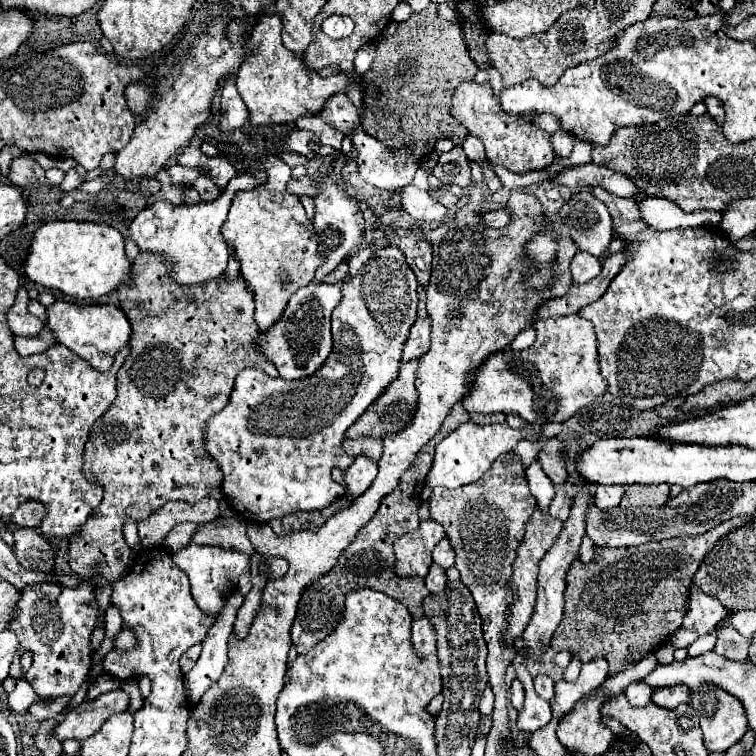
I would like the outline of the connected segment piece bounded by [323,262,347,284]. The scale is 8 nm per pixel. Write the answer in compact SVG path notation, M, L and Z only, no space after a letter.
M341 262L331 274L327 274L327 278L323 278L323 282L335 284L335 282L341 282L345 276L347 276L347 262Z

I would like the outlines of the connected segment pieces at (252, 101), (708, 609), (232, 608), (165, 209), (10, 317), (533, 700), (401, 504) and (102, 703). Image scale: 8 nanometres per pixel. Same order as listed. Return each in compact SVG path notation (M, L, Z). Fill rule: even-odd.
M263 14L251 30L251 36L247 40L247 56L237 70L235 84L249 108L253 126L285 124L295 122L299 116L317 116L327 98L347 90L347 74L339 72L321 76L317 72L311 72L299 54L283 46L281 18L277 14Z
M689 586L689 612L683 620L685 628L695 628L701 636L707 634L723 616L727 610L723 604L719 604L717 598L703 594L699 588Z
M233 592L227 598L227 604L223 606L215 624L207 632L207 638L203 640L203 650L197 664L191 668L191 672L185 674L187 698L193 706L199 702L203 692L219 680L219 674L227 664L227 640L233 632L233 622L241 604L243 604L241 592Z
M225 188L217 200L191 206L175 206L165 200L155 200L135 216L129 226L129 236L139 244L141 252L155 252L173 260L169 276L179 284L213 280L227 268L227 246L221 236L221 226L227 218L233 196L235 192Z
M21 288L17 292L15 304L7 312L7 324L15 336L39 336L39 328L43 328L43 322L27 312L27 302L27 290Z
M517 652L517 656L513 658L513 668L517 670L517 678L525 686L525 706L519 712L517 726L519 726L521 732L535 732L535 730L539 730L539 728L549 724L551 706L549 706L547 700L539 698L537 692L533 690L533 678L525 670L525 662L527 662L527 658L521 652Z
M421 478L419 480L401 480L399 486L383 498L377 514L371 518L371 522L367 526L363 526L363 530L359 530L357 538L351 542L351 546L339 556L339 564L327 574L321 576L317 582L313 582L301 596L299 602L299 610L297 610L297 618L295 624L291 628L291 642L297 648L297 654L303 654L305 650L311 650L321 638L329 636L335 626L339 626L341 622L341 612L343 612L343 600L349 594L349 590L357 590L357 588L371 588L371 590L379 590L385 592L387 596L399 600L413 618L421 618L423 616L423 598L429 594L429 590L425 588L425 582L421 578L399 578L395 576L395 556L393 556L393 542L397 538L401 538L407 532L417 530L419 526L419 516L417 516L417 508L421 504Z
M113 690L107 694L97 696L95 700L83 702L77 708L69 710L65 720L59 722L53 728L53 738L57 738L59 742L63 740L87 740L89 736L93 736L101 724L105 720L109 720L109 716L127 710L129 706L129 696L123 694L123 690Z

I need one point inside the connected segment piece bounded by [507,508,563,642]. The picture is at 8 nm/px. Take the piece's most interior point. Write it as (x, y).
(541, 531)

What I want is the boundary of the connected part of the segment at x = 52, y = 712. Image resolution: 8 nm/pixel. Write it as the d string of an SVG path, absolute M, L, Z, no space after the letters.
M63 696L56 698L39 698L37 702L33 702L29 706L31 716L35 716L37 720L47 720L47 718L55 718L67 704L69 704L71 697Z

